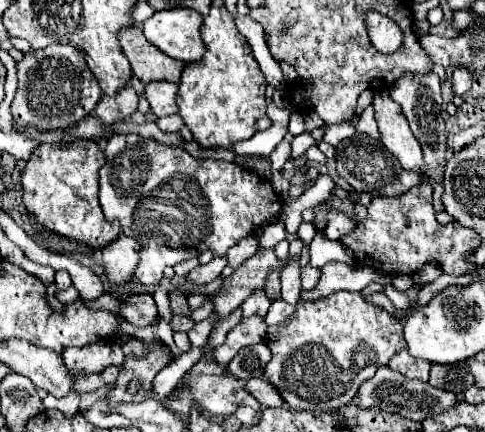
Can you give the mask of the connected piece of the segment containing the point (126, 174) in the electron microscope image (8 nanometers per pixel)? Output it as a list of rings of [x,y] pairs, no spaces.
[[[115,133],[109,141],[107,141],[107,147],[105,147],[105,153],[107,153],[107,165],[101,167],[99,171],[99,183],[101,183],[101,189],[99,189],[99,201],[101,201],[101,207],[103,207],[103,213],[107,215],[107,219],[119,219],[121,223],[121,231],[125,235],[135,235],[135,223],[133,223],[133,215],[141,215],[141,259],[149,259],[149,279],[147,279],[147,285],[157,285],[159,279],[163,277],[163,269],[167,265],[177,265],[185,259],[193,259],[193,257],[199,257],[205,249],[211,249],[215,255],[225,255],[229,247],[233,247],[241,237],[249,235],[249,233],[255,233],[263,223],[267,221],[273,221],[279,217],[279,199],[277,199],[277,193],[273,191],[271,183],[263,177],[259,177],[257,173],[249,171],[249,169],[241,169],[237,163],[229,163],[229,161],[199,161],[199,159],[193,159],[185,149],[181,147],[167,147],[167,145],[159,145],[157,141],[153,139],[143,139],[139,137],[137,133],[129,133],[129,135],[123,135],[123,133]]]

